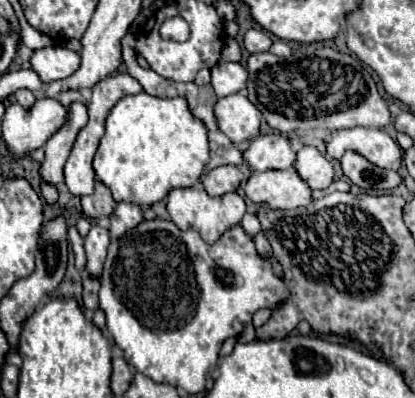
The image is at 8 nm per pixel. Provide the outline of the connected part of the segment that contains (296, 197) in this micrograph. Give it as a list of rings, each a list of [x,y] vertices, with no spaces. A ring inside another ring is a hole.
[[[295,168],[255,172],[243,184],[243,192],[255,204],[267,204],[277,210],[307,206],[313,200],[313,190],[299,178]]]

